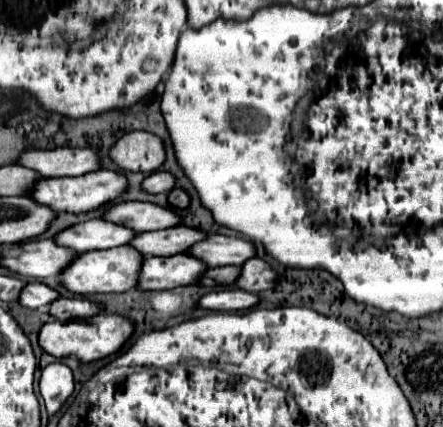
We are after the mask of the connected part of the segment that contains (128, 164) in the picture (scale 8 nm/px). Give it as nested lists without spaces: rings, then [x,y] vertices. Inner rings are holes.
[[[133,131],[123,135],[111,149],[111,159],[123,171],[157,171],[165,159],[167,151],[163,139],[149,131]]]

